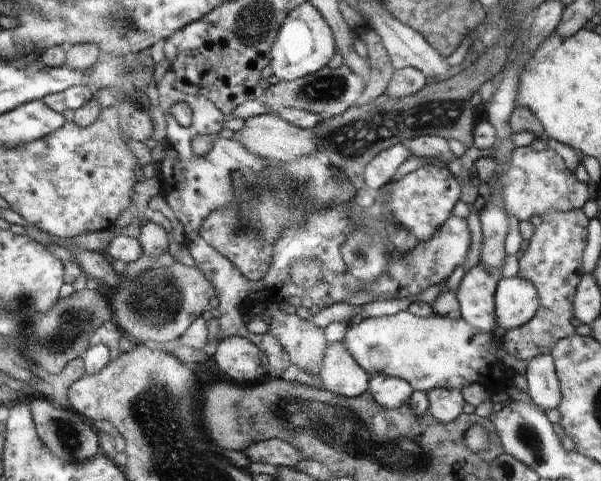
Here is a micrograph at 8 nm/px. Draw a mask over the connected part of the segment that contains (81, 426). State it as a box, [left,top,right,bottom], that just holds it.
[30,396,102,464]

